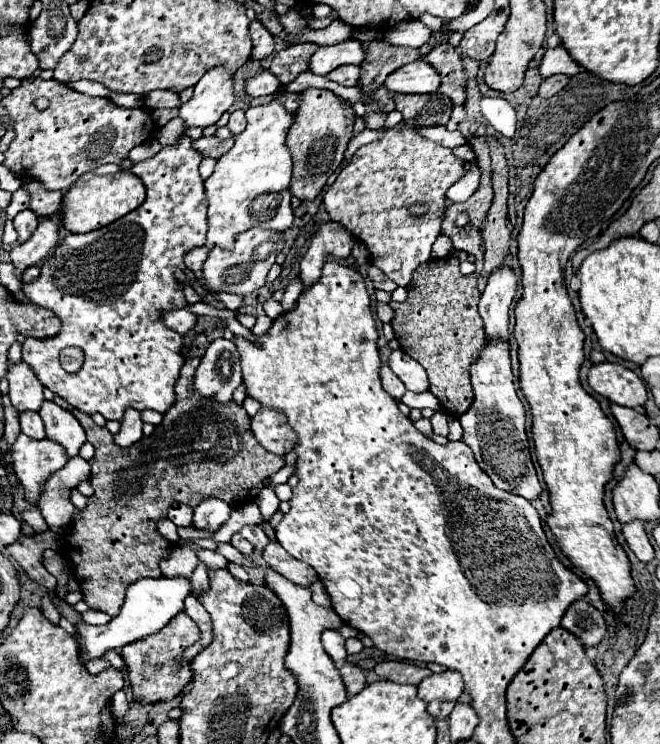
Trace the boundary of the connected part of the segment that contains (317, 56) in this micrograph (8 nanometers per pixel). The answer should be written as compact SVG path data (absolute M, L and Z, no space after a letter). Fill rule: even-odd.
M346 40L334 46L320 46L308 62L308 70L318 76L326 76L342 64L360 64L364 60L364 48L358 40Z

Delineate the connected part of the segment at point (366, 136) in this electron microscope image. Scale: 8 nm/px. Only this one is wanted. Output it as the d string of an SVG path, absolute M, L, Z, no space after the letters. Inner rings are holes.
M364 130L364 132L352 136L350 142L348 142L348 148L346 148L346 152L344 152L344 160L342 160L342 162L344 162L344 164L350 164L354 152L356 152L360 146L364 146L364 144L368 144L368 142L372 142L372 140L378 140L378 138L382 136L382 132L384 132L384 130L378 130L378 132Z

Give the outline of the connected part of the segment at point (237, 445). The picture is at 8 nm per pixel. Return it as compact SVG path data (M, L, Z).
M200 356L186 360L176 382L176 404L164 414L164 420L160 426L156 426L154 434L150 438L142 438L140 444L134 444L132 448L116 448L108 428L96 426L88 414L70 408L70 412L82 424L88 442L96 448L96 456L90 460L90 484L94 488L94 496L88 498L88 508L80 512L80 520L72 524L72 530L68 530L64 558L72 560L74 576L84 594L84 602L92 610L102 610L110 616L116 616L124 604L124 594L130 584L146 576L158 576L158 562L168 556L170 542L156 532L156 522L166 516L166 510L172 504L183 503L195 507L208 496L220 498L230 506L252 502L264 488L264 480L284 466L284 456L268 452L254 438L250 430L250 416L242 404L236 404L234 400L220 404L196 392L194 374L200 360Z

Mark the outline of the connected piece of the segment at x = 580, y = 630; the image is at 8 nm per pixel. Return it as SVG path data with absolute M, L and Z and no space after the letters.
M576 600L564 614L560 628L572 632L584 646L596 646L606 634L604 616L586 600Z

